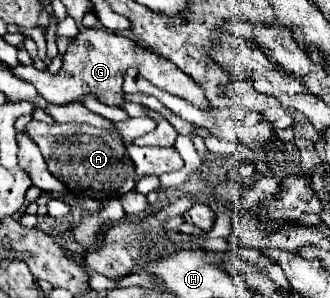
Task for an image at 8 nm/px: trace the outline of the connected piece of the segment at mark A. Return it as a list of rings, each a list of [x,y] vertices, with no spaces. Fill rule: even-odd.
[[[31,119],[27,123],[27,135],[37,143],[41,149],[49,171],[63,181],[63,185],[83,197],[91,199],[115,199],[129,191],[135,191],[135,165],[127,155],[125,145],[117,141],[117,137],[109,137],[103,129],[91,125],[47,125],[41,121]]]

